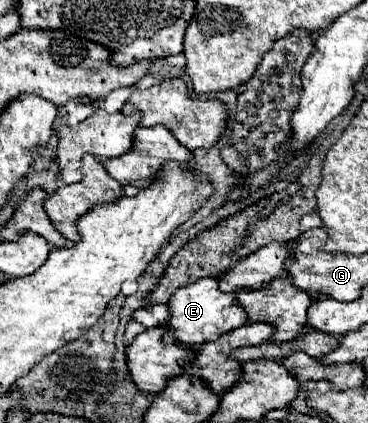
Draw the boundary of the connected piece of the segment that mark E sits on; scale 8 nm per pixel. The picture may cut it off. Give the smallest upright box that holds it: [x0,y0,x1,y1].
[162,277,246,347]

